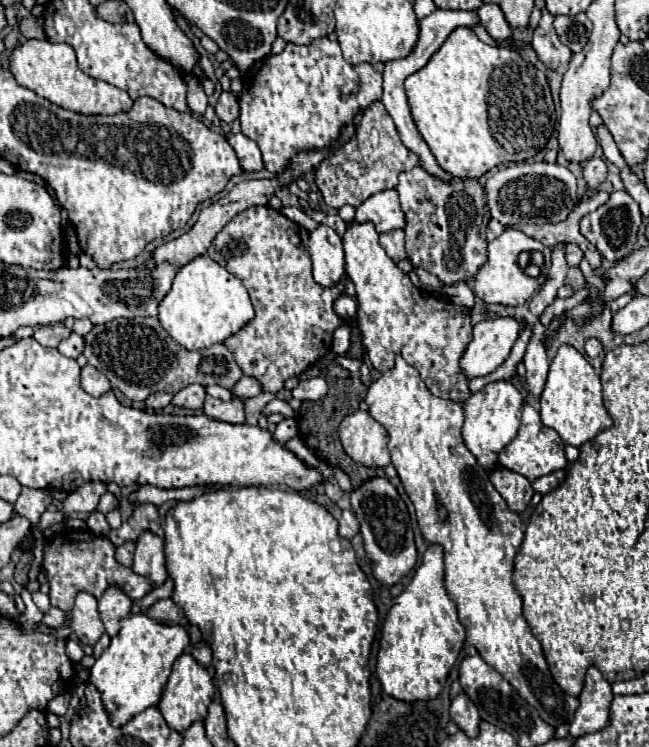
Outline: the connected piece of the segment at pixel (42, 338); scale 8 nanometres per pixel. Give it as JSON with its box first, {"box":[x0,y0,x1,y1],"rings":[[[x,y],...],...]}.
{"box":[34,325,72,345],"rings":[[[46,325],[46,327],[34,327],[34,339],[40,345],[56,345],[66,339],[72,331],[66,325]]]}

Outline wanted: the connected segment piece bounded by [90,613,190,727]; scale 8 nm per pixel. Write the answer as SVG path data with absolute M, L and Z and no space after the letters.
M144 613L130 615L120 621L122 629L112 637L110 647L96 659L90 669L90 683L98 689L102 707L108 713L110 725L122 727L134 715L158 705L168 683L172 663L190 645L188 633L180 625L164 625Z

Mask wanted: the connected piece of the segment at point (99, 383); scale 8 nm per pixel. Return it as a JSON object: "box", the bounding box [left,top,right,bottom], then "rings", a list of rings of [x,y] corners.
{"box":[82,365,112,397],"rings":[[[86,365],[86,367],[82,367],[82,389],[84,389],[86,393],[98,397],[98,395],[110,391],[112,385],[110,385],[110,381],[106,379],[106,375],[102,375],[96,367]]]}

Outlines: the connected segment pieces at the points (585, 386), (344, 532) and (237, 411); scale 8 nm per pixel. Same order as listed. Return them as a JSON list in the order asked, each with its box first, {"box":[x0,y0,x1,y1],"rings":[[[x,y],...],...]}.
[{"box":[540,345,612,447],"rings":[[[562,345],[550,363],[546,387],[540,395],[542,423],[554,429],[566,445],[580,447],[604,429],[612,427],[612,419],[602,403],[602,385],[594,367],[572,347]]]},{"box":[340,511,358,539],"rings":[[[342,511],[342,517],[340,517],[340,535],[346,537],[346,539],[352,539],[356,533],[358,533],[358,519],[352,511]]]},{"box":[204,395,246,423],"rings":[[[206,395],[204,413],[210,415],[212,419],[226,421],[226,423],[244,423],[246,421],[244,399],[238,399],[236,395],[232,395],[230,401],[222,401],[222,399],[214,399],[214,397]]]}]

